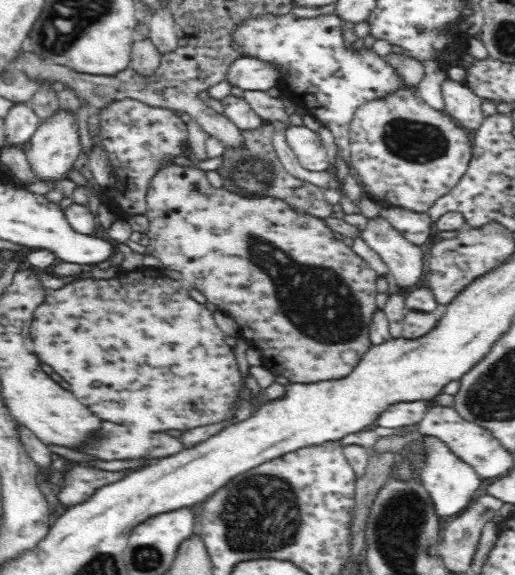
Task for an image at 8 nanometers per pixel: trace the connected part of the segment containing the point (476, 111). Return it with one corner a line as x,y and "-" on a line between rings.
446,75
442,83
444,111
460,127
480,127
485,115
482,114
482,98
472,92
463,82
453,81

